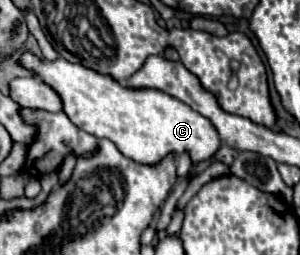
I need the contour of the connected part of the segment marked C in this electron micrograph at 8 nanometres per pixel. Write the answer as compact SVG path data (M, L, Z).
M24 53L22 65L32 69L62 97L64 113L76 127L98 139L110 139L122 155L136 163L158 165L162 157L188 153L192 165L198 165L212 159L222 145L218 131L206 121L206 117L164 91L128 89L108 75L100 75L60 57L56 61L40 61L32 53Z

